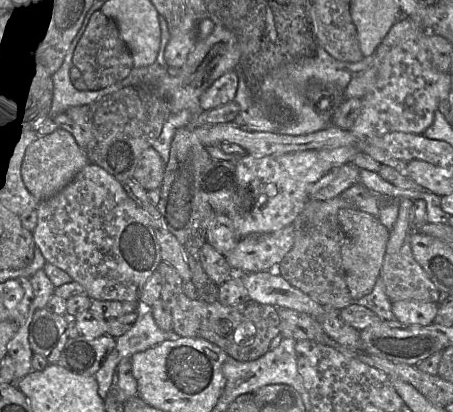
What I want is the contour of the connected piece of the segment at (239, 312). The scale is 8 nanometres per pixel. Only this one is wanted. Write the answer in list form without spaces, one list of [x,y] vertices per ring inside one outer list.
[[[162,261],[157,271],[162,277],[161,299],[171,312],[172,331],[178,337],[204,338],[238,361],[252,361],[268,352],[272,339],[281,332],[279,308],[273,305],[250,298],[238,305],[190,299],[183,292],[183,279],[171,264]]]

